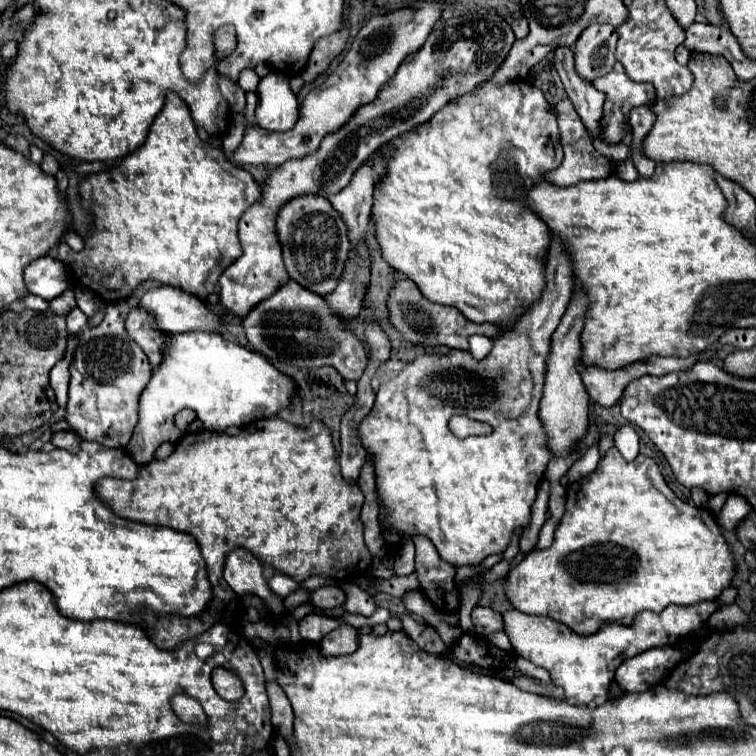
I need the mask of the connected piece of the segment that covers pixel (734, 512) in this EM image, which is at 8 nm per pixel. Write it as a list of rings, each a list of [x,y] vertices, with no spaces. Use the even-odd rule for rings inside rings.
[[[728,494],[726,504],[716,514],[716,522],[724,530],[736,530],[736,526],[740,524],[740,520],[746,518],[750,512],[752,512],[752,508],[750,508],[750,504],[748,504],[746,498],[740,498],[736,494]]]

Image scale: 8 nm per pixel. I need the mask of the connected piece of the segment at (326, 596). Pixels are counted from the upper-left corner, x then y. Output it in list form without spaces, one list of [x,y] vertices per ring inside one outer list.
[[[322,586],[322,588],[312,592],[310,602],[320,610],[332,610],[332,608],[340,606],[344,602],[344,598],[346,598],[346,594],[344,594],[342,588],[338,588],[338,586]]]

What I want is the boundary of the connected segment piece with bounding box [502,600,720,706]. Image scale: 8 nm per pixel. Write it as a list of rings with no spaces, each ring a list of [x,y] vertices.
[[[698,602],[694,606],[668,606],[660,614],[654,612],[640,612],[630,626],[620,624],[604,624],[602,630],[590,634],[590,636],[578,636],[570,628],[566,628],[562,622],[556,622],[548,616],[530,616],[522,614],[518,610],[506,610],[502,614],[504,618],[504,632],[510,638],[512,650],[536,666],[542,666],[550,672],[552,682],[556,686],[562,686],[568,698],[574,698],[578,704],[600,704],[602,700],[608,700],[608,688],[614,680],[614,672],[618,668],[618,662],[622,664],[626,658],[632,658],[636,654],[642,654],[656,646],[668,646],[676,644],[678,636],[680,642],[692,632],[698,630],[714,610],[718,610],[718,602]]]

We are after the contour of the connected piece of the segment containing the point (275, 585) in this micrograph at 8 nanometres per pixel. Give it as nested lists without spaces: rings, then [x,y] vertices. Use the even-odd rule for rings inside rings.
[[[274,574],[274,576],[270,578],[270,586],[272,586],[272,590],[274,590],[278,596],[286,598],[292,590],[298,588],[298,582],[294,582],[292,578],[288,578],[288,576],[284,576],[284,574]]]

